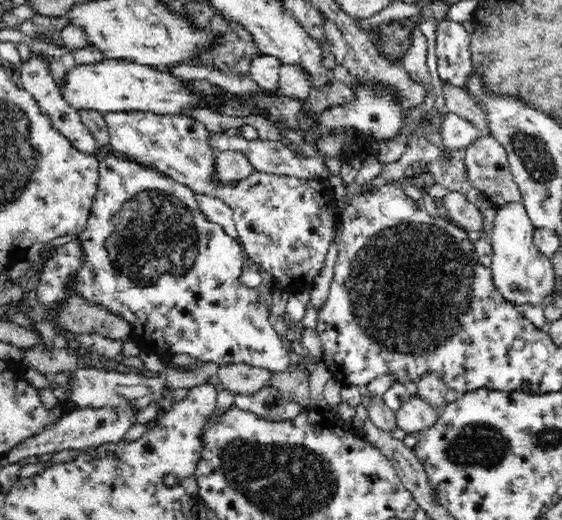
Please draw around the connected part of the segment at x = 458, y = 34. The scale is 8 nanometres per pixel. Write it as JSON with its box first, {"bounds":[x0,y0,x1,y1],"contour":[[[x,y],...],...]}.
{"bounds":[435,20,474,91],"contour":[[[445,20],[439,24],[435,34],[437,71],[442,84],[445,85],[445,89],[458,88],[469,91],[474,70],[468,47],[468,33],[461,23],[449,23]]]}

